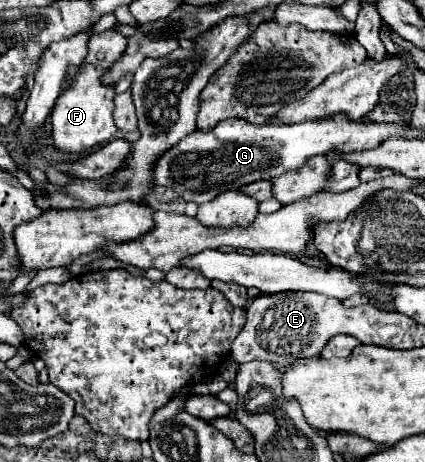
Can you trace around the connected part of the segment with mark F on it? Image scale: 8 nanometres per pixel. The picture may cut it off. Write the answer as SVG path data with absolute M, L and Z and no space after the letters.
M80 66L80 72L76 74L76 80L70 90L62 92L56 100L56 106L52 110L52 140L54 146L64 154L86 154L98 146L104 146L112 140L116 134L116 124L112 118L114 108L114 88L108 88L100 82L100 76L106 70L96 66Z

